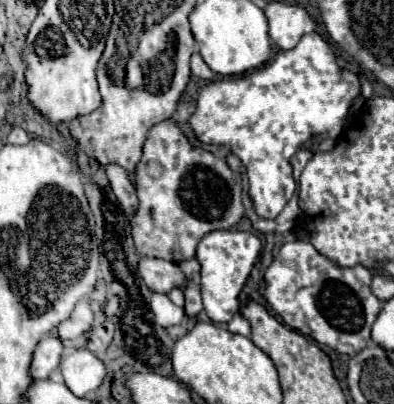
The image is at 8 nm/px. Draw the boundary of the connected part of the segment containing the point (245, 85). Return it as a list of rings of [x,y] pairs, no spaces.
[[[309,33],[299,41],[295,49],[277,51],[277,55],[257,71],[251,71],[237,79],[233,77],[233,79],[207,83],[197,97],[197,107],[191,117],[191,127],[199,137],[199,141],[231,147],[231,151],[243,161],[247,169],[249,187],[251,187],[249,195],[253,199],[257,215],[273,219],[283,211],[283,207],[297,189],[293,179],[291,157],[313,135],[327,133],[333,139],[339,137],[345,125],[345,117],[359,95],[361,95],[359,77],[349,69],[345,71],[337,65],[335,53],[319,33]]]

